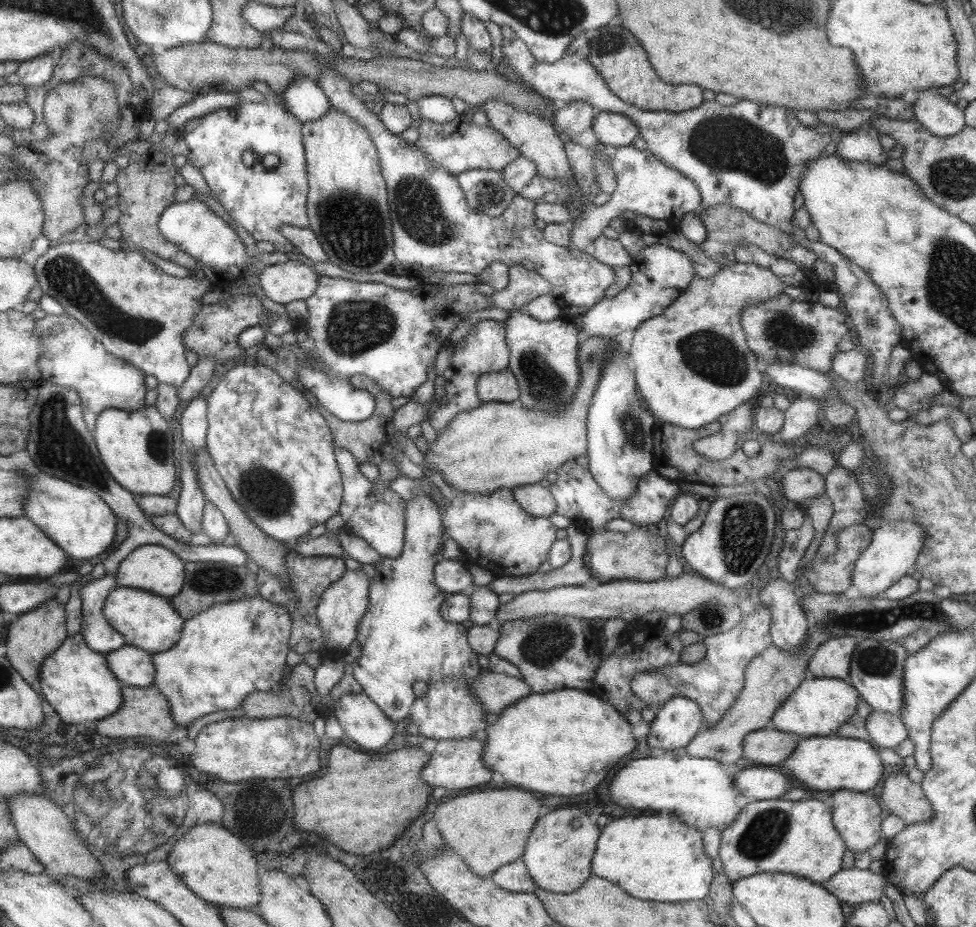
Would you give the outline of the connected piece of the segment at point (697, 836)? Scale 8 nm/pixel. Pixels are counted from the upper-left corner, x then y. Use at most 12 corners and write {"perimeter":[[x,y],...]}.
{"perimeter":[[679,816],[601,828],[593,875],[629,896],[701,900],[712,861]]}

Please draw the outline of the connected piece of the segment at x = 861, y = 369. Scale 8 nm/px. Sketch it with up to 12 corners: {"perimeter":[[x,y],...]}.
{"perimeter":[[837,350],[830,370],[853,384],[866,379],[867,354]]}

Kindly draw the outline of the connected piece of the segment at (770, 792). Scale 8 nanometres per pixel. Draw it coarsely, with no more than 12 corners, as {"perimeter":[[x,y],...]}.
{"perimeter":[[757,766],[733,775],[737,794],[751,801],[779,798],[791,782]]}

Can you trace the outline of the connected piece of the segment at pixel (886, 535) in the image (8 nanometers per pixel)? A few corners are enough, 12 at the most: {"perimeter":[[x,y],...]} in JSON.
{"perimeter":[[907,520],[872,526],[850,586],[882,596],[914,569],[925,537]]}

